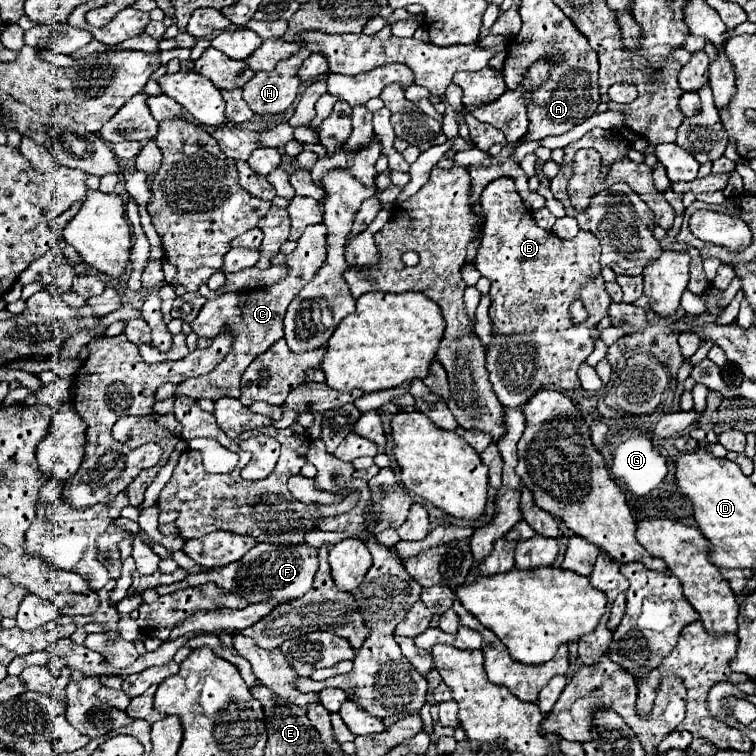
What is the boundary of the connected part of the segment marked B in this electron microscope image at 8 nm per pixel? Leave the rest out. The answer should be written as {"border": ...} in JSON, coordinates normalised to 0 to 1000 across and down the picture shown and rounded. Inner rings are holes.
{"border":[[[676,235],[652,238],[639,251],[636,275],[644,291],[628,354],[649,370],[647,418],[652,442],[655,434],[665,434],[668,439],[660,442],[665,450],[644,458],[647,505],[660,532],[668,540],[687,540],[721,511],[742,516],[766,513],[763,487],[782,468],[782,442],[790,437],[792,423],[803,418],[808,402],[792,360],[792,317],[771,304],[755,317],[742,317],[731,307],[713,302],[692,272]],[[758,397],[769,397],[779,413],[779,421],[763,431],[753,421],[753,402]]]}

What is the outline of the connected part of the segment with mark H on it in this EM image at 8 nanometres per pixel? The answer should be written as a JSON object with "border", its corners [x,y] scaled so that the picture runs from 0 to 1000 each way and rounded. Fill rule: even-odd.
{"border":[[[403,58],[390,74],[369,82],[358,95],[337,95],[337,101],[321,114],[321,132],[340,153],[366,153],[377,148],[396,119],[393,90],[401,77],[422,69],[414,58]]]}

